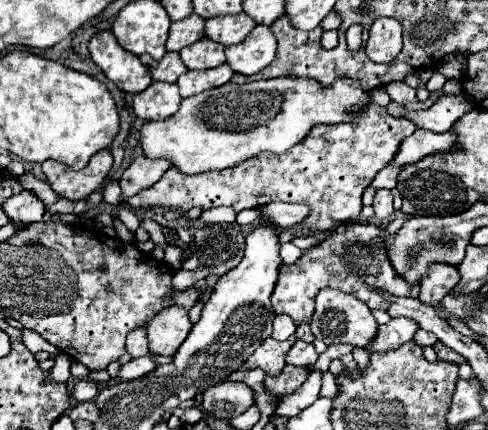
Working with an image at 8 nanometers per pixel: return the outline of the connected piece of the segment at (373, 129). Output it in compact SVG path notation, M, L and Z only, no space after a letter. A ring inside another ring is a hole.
M372 104L368 106L368 110L360 112L356 116L354 122L350 124L334 124L334 126L314 126L312 132L300 142L296 144L296 148L290 148L284 154L266 154L264 158L252 158L246 162L236 164L234 168L226 168L220 171L200 172L200 176L184 176L180 174L180 170L170 168L164 172L164 176L152 186L146 188L144 192L138 192L136 196L132 196L126 204L130 204L132 208L148 208L148 206L172 206L172 208L180 208L180 210L190 210L192 206L202 206L204 210L208 208L216 208L216 206L232 206L236 212L242 212L246 208L256 208L256 206L264 206L272 200L282 200L282 202L300 202L300 204L308 204L310 206L310 216L300 224L300 228L308 228L308 232L318 232L318 234L328 234L332 230L338 228L338 224L346 224L346 222L354 222L358 220L360 212L362 212L362 192L366 186L372 184L374 176L388 166L402 140L408 138L418 126L406 118L394 118L388 114L388 110L384 106Z

